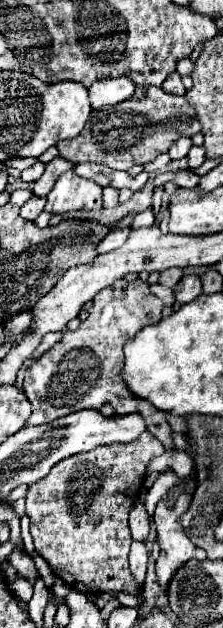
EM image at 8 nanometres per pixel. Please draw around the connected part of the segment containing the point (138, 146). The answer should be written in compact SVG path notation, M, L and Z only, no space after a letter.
M138 85L128 101L116 103L116 107L92 111L84 131L76 139L66 139L56 147L62 159L68 159L76 165L94 161L118 171L128 171L132 163L146 165L160 153L166 153L180 137L192 137L198 131L200 123L186 97L164 93L160 87Z

